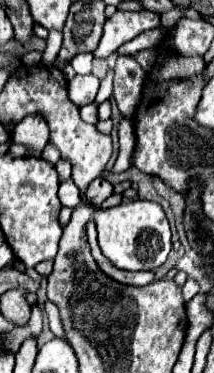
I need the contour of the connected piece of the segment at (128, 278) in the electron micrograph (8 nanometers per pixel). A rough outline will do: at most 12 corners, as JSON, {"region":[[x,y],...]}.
{"region":[[98,260],[102,272],[126,286],[154,282],[154,272],[122,272],[110,260]]}

